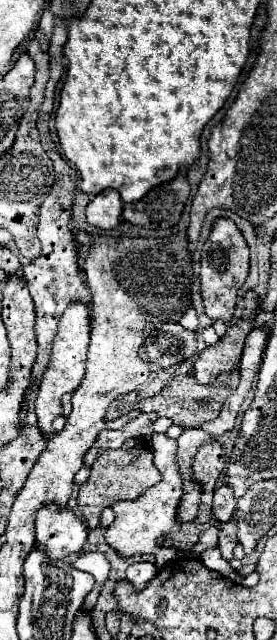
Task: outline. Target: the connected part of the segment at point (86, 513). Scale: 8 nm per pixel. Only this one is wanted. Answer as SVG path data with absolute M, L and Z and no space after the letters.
M139 438L127 440L119 450L105 450L99 456L99 462L91 466L91 476L81 484L79 498L77 498L77 504L83 512L83 518L89 530L95 530L99 526L99 516L103 508L109 508L119 500L135 500L147 488L151 488L161 480L161 474L155 468L153 459L149 442L139 440Z

